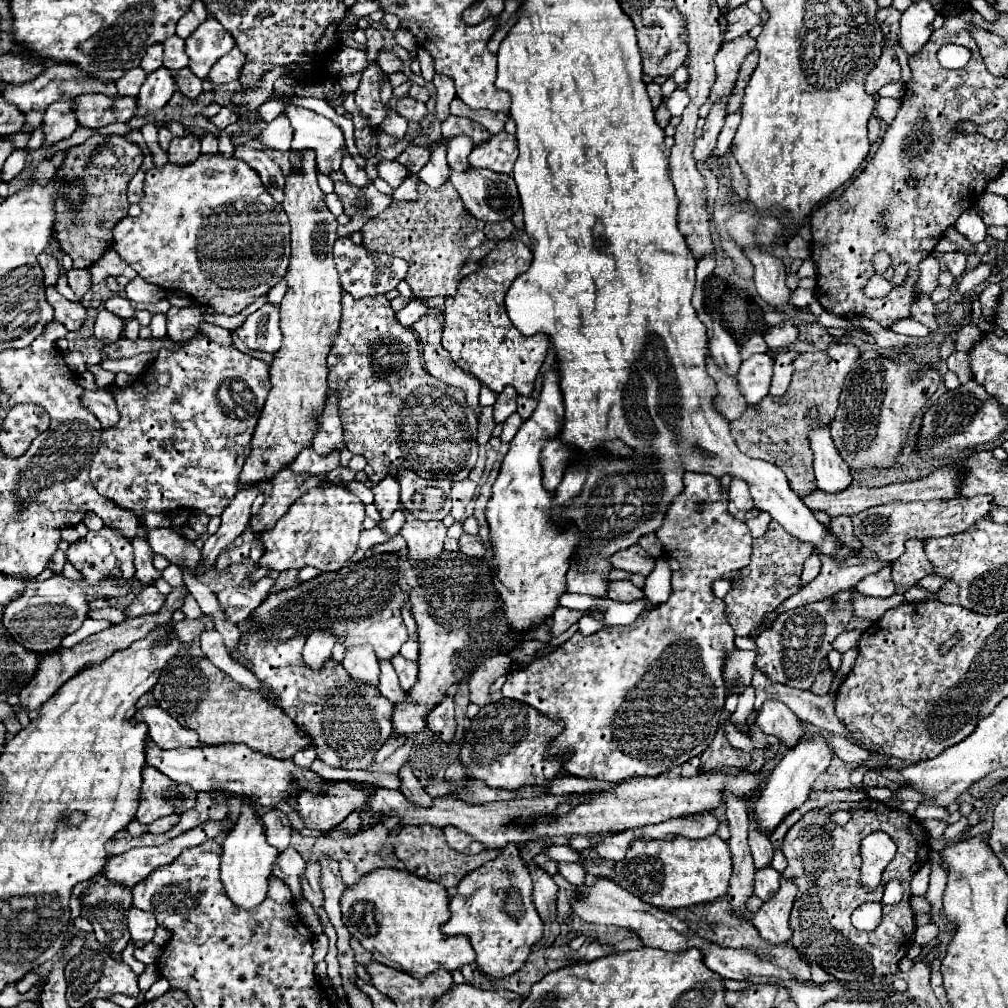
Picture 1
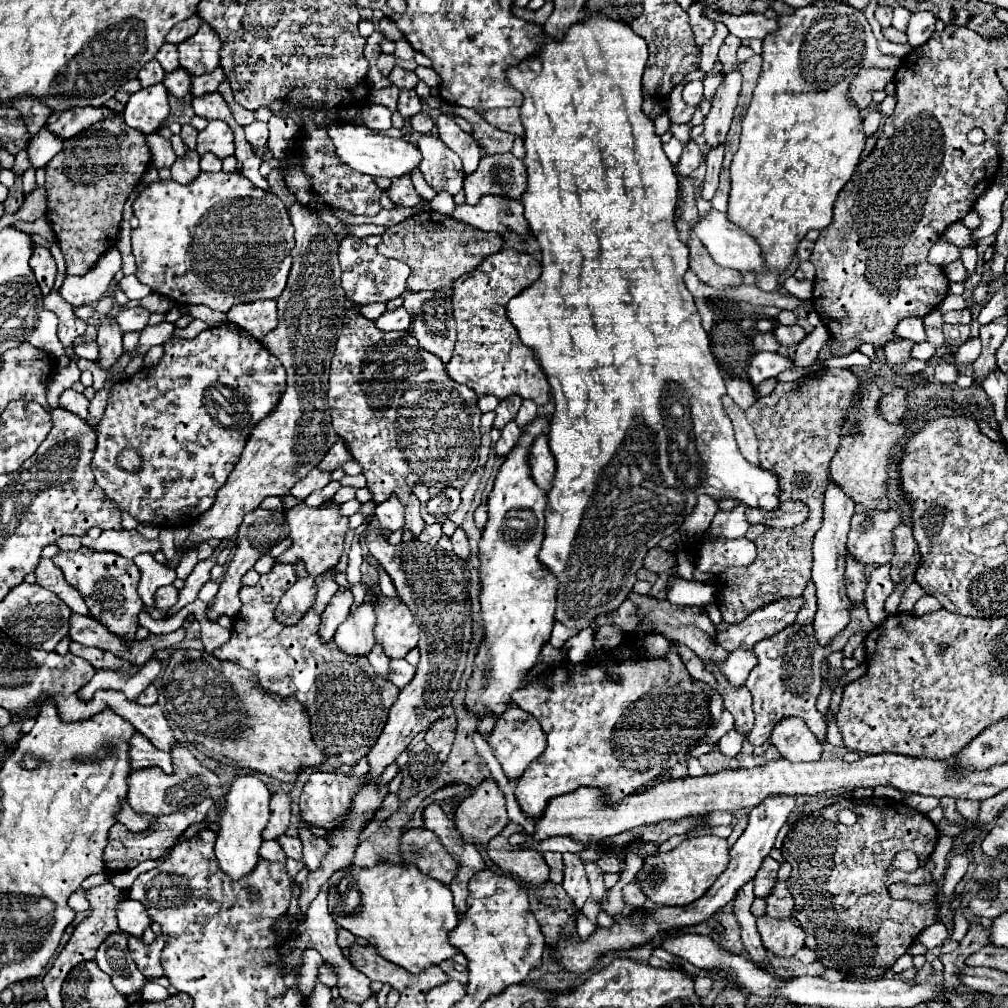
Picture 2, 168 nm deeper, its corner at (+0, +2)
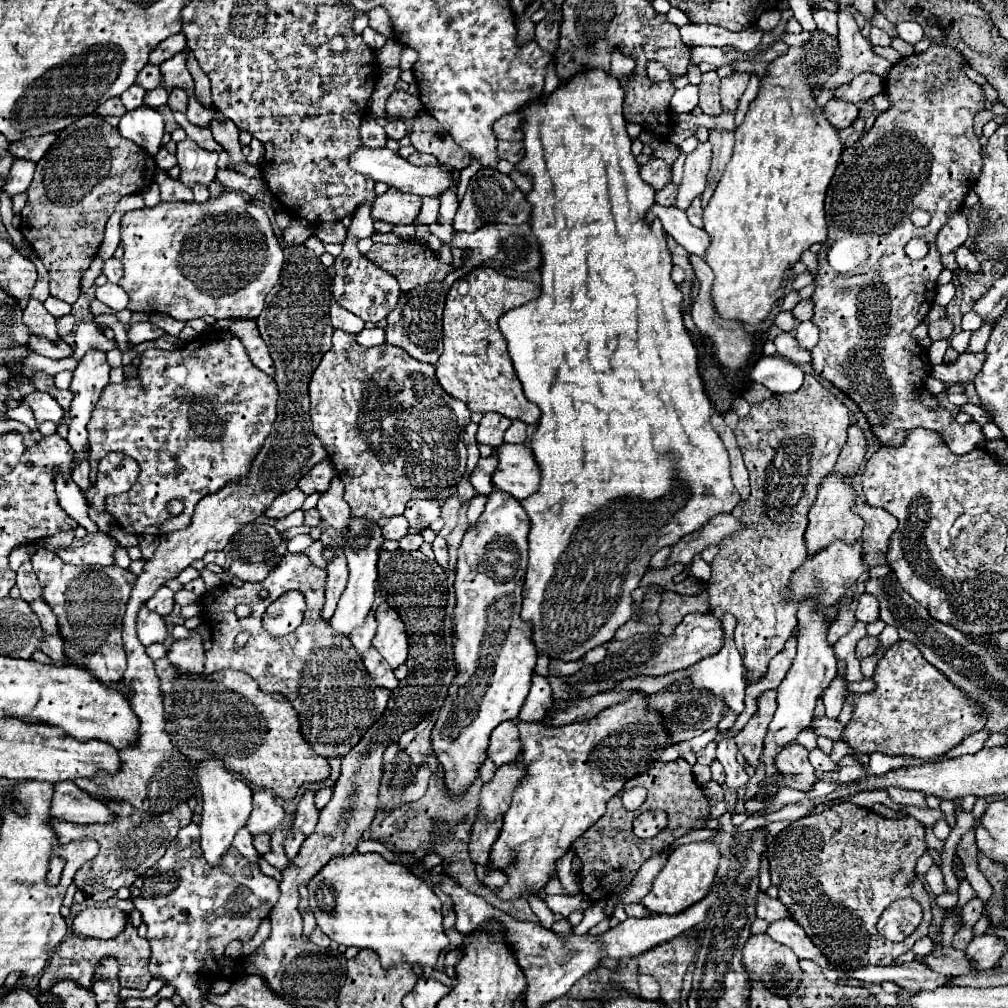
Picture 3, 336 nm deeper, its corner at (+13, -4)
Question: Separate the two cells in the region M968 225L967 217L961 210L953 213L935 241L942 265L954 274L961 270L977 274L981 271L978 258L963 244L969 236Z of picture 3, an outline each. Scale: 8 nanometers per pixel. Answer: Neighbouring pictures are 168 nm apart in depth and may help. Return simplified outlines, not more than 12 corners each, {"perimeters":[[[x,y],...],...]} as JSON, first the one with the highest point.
{"perimeters":[[[953,213],[935,241],[942,265],[959,271],[955,249],[969,236],[967,217]],[[964,244],[955,249],[959,271],[979,273],[974,252]]]}

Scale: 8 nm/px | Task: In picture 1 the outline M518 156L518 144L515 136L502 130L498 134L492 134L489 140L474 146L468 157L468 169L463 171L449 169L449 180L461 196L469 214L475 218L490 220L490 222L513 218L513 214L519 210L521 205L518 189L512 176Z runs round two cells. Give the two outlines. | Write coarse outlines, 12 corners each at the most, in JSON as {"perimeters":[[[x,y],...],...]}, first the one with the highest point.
{"perimeters":[[[502,130],[474,146],[473,168],[512,174],[515,136]],[[450,168],[449,180],[475,218],[513,218],[512,174]]]}

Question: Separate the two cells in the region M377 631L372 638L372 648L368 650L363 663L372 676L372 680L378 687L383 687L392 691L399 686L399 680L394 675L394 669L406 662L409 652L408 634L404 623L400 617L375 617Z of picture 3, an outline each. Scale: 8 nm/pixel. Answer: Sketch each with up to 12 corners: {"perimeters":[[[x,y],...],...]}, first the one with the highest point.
{"perimeters":[[[400,617],[375,618],[372,646],[394,670],[408,658]],[[374,646],[363,663],[378,687],[392,691],[399,686],[392,667]]]}

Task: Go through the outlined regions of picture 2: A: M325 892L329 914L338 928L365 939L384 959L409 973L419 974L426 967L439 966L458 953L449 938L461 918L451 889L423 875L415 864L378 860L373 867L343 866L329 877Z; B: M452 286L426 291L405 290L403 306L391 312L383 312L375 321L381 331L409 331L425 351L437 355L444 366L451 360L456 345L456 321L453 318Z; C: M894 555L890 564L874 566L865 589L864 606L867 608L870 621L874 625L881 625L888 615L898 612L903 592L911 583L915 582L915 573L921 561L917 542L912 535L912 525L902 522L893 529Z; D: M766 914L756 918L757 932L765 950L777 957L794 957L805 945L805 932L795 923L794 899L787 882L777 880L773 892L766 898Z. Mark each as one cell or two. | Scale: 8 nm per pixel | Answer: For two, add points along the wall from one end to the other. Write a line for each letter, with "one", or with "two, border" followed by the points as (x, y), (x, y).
A: one
B: two, border (402, 307), (410, 317), (408, 329)
C: two, border (890, 564), (889, 576), (893, 587), (883, 604), (883, 608), (888, 614)
D: two, border (766, 914), (781, 919), (793, 920)

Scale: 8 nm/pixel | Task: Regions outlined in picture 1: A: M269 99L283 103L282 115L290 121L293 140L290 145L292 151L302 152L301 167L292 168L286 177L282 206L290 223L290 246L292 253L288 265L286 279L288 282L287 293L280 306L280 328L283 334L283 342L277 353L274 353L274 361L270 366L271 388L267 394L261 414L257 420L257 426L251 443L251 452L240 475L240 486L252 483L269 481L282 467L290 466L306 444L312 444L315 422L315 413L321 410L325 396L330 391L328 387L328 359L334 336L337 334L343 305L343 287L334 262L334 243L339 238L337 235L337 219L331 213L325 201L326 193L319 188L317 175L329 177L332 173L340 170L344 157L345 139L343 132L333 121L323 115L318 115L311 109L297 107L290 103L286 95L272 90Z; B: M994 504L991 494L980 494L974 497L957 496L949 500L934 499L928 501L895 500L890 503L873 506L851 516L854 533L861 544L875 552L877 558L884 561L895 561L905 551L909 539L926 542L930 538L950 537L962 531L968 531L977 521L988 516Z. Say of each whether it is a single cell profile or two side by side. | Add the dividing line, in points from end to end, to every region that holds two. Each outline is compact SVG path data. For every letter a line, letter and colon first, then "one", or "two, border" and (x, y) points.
A: two, border (301, 151), (307, 148), (314, 152), (315, 169), (318, 173)
B: one

